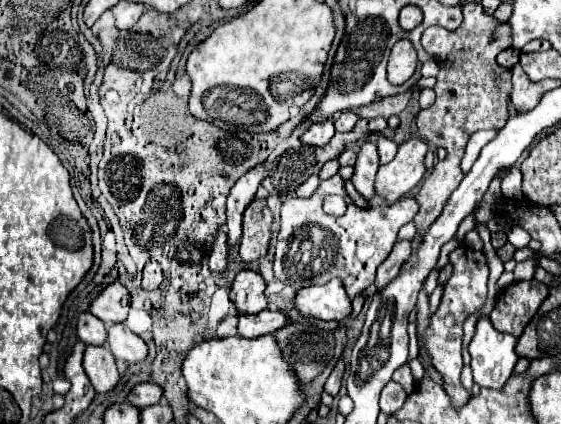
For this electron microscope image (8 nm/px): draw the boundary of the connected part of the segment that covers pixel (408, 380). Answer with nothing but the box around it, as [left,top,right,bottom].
[392,365,416,393]

